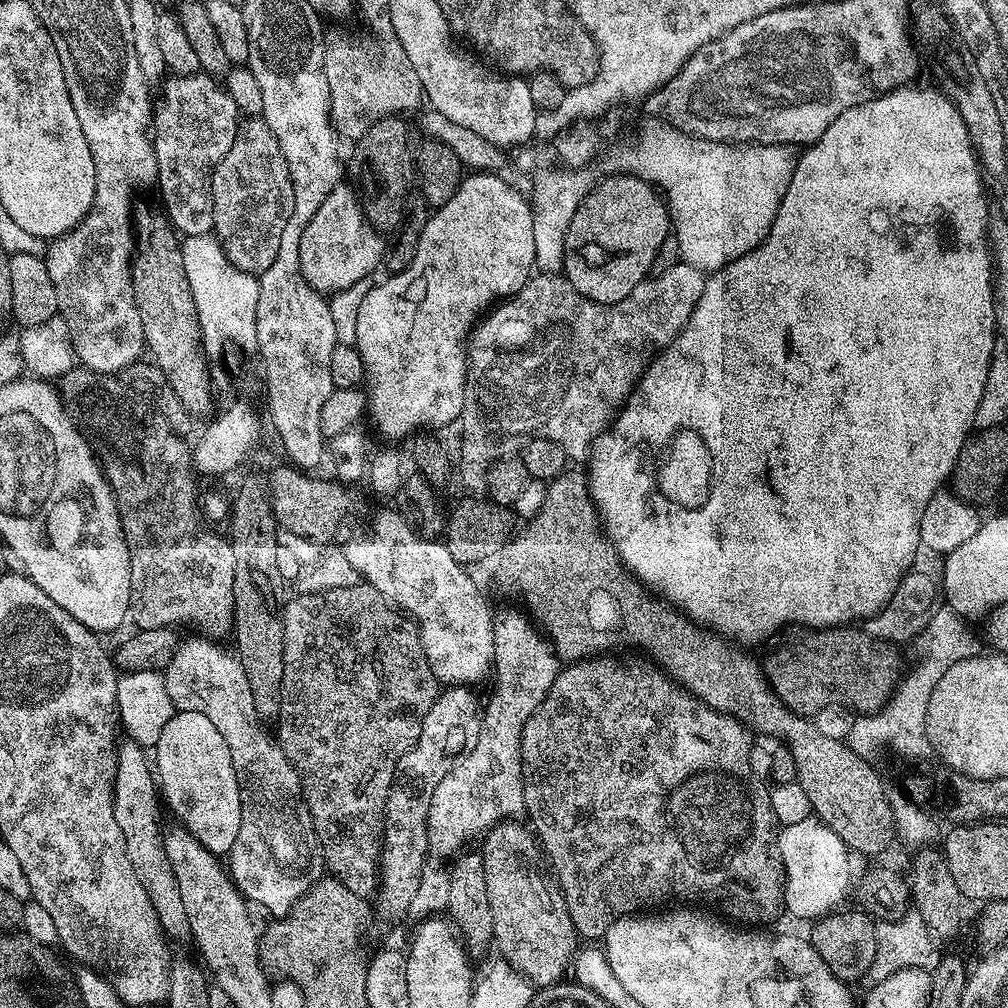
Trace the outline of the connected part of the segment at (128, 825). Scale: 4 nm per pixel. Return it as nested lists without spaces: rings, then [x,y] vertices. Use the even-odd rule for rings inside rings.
[[[121,743],[116,756],[114,818],[118,818],[118,827],[126,838],[126,854],[130,854],[130,862],[142,886],[146,886],[146,894],[150,894],[154,902],[154,910],[158,914],[160,924],[165,933],[176,941],[182,939],[184,935],[186,937],[189,935],[190,925],[176,875],[164,849],[164,832],[162,827],[160,828],[160,808],[162,812],[158,781],[154,775],[153,765],[150,763],[149,753],[138,744]]]

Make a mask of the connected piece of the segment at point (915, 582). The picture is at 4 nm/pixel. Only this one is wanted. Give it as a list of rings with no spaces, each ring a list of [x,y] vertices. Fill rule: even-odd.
[[[920,543],[914,554],[914,562],[910,562],[910,570],[906,570],[906,574],[900,579],[898,590],[894,590],[890,602],[886,602],[886,606],[878,615],[870,616],[863,621],[862,628],[880,640],[891,642],[915,641],[920,632],[930,622],[936,609],[942,604],[944,557],[945,553],[930,550],[930,546]]]

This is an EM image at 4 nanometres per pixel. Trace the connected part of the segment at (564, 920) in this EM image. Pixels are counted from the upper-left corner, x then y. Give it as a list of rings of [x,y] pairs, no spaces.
[[[505,821],[495,824],[483,837],[482,843],[484,843],[484,848],[482,847],[482,855],[484,857],[484,873],[486,874],[486,895],[490,897],[490,910],[494,914],[494,934],[492,935],[494,941],[494,948],[497,952],[499,959],[505,960],[510,966],[517,971],[518,974],[524,977],[525,980],[529,982],[530,985],[535,986],[537,989],[548,988],[551,984],[561,983],[565,979],[564,976],[568,972],[568,967],[573,967],[574,957],[578,952],[578,933],[574,922],[570,918],[570,910],[566,906],[564,901],[564,893],[560,891],[559,887],[554,883],[553,877],[549,875],[546,871],[544,873],[544,868],[540,865],[540,860],[542,861],[542,849],[533,834],[533,831],[526,827],[523,828],[520,822],[515,821]]]

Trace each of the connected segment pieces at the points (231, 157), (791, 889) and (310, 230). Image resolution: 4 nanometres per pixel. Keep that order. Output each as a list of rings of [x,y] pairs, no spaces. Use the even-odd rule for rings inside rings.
[[[241,119],[230,151],[212,171],[210,196],[211,192],[210,211],[216,241],[238,270],[259,278],[274,263],[286,222],[290,222],[294,210],[290,170],[278,138],[274,138],[274,130],[270,130],[265,120]]]
[[[799,782],[794,784],[776,784],[771,789],[772,809],[776,814],[777,825],[792,824],[789,828],[781,827],[778,832],[780,860],[784,864],[784,906],[787,915],[797,916],[800,920],[815,922],[829,912],[839,909],[844,895],[849,895],[848,856],[850,850],[838,838],[834,829],[823,820],[811,818],[804,820],[813,811],[810,798]]]
[[[341,182],[334,190],[330,190],[330,195],[322,201],[322,206],[318,206],[314,218],[310,218],[306,230],[302,230],[302,274],[316,292],[335,294],[346,290],[346,286],[354,286],[354,282],[366,278],[366,274],[381,267],[385,249],[385,237],[374,231],[362,214],[356,191],[347,183]]]

